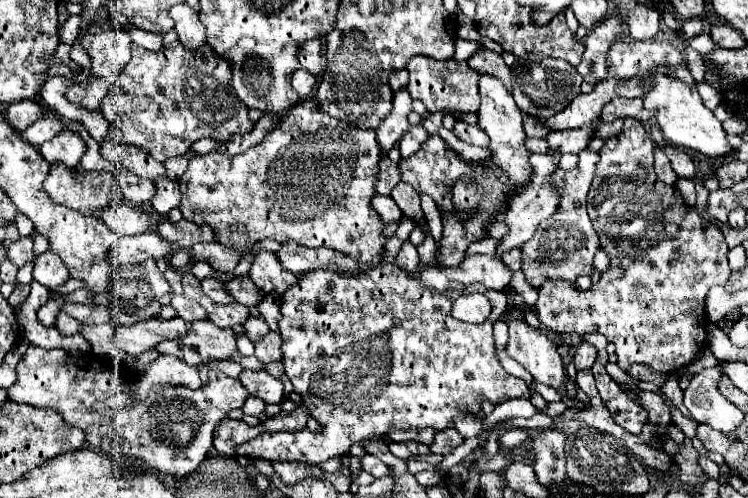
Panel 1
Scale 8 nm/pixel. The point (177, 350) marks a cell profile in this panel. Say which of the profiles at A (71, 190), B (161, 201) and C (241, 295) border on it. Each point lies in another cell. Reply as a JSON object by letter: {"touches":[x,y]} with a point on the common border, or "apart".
{"A":"apart","B":"apart","C":"apart"}

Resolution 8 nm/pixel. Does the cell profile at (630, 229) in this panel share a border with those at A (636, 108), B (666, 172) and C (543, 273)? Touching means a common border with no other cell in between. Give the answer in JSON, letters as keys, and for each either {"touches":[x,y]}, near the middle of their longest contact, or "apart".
{"A":{"touches":[635,119]},"B":{"touches":[655,171]},"C":{"touches":[586,203]}}

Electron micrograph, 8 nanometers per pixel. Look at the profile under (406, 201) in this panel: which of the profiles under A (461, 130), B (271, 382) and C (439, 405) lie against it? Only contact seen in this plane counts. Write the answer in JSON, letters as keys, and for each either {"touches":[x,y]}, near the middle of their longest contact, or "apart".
{"A":"apart","B":"apart","C":{"touches":[412,217]}}

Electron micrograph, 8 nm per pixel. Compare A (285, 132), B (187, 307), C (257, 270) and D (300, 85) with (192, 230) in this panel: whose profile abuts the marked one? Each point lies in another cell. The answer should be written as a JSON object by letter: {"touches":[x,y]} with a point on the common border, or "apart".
{"A":{"touches":[202,224]},"B":"apart","C":"apart","D":"apart"}

